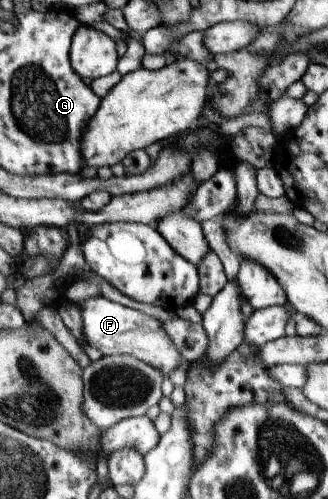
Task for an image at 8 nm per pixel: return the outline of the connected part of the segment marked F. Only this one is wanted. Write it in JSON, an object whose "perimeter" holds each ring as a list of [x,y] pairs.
{"perimeter":[[[103,297],[87,298],[78,305],[83,316],[82,338],[101,354],[134,356],[157,368],[157,372],[163,374],[163,380],[168,380],[178,366],[188,362],[177,352],[175,344],[163,328],[163,323],[158,319]]]}

